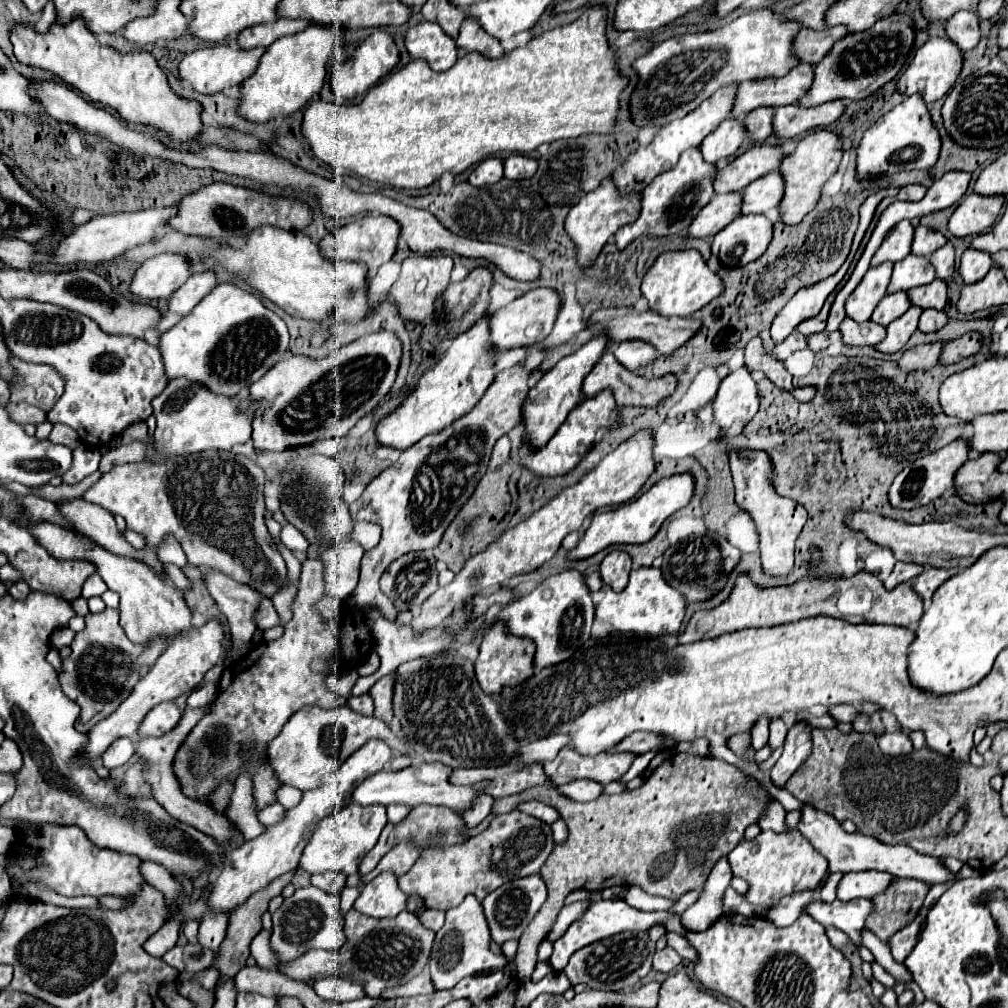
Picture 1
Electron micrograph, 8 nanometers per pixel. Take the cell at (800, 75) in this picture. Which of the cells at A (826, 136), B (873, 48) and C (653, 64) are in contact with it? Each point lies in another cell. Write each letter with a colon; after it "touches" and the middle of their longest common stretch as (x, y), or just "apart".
A: apart
B: touches (810, 84)
C: touches (769, 77)

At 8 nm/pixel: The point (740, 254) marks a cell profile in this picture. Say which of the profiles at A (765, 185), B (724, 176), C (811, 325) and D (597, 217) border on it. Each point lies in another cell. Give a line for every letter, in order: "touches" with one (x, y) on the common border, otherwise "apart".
A: touches (758, 214)
B: apart
C: apart
D: apart

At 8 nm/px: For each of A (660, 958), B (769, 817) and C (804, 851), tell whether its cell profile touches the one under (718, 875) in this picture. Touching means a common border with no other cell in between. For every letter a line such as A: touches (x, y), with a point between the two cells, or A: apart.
A: apart
B: apart
C: touches (730, 866)

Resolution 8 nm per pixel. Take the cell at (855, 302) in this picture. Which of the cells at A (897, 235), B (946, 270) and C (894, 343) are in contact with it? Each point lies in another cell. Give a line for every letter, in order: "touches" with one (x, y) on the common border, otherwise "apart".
A: touches (882, 262)
B: apart
C: apart

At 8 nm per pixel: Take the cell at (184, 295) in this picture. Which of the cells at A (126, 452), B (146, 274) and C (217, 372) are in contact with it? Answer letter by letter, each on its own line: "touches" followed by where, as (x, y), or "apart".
A: apart
B: touches (180, 286)
C: touches (199, 301)

